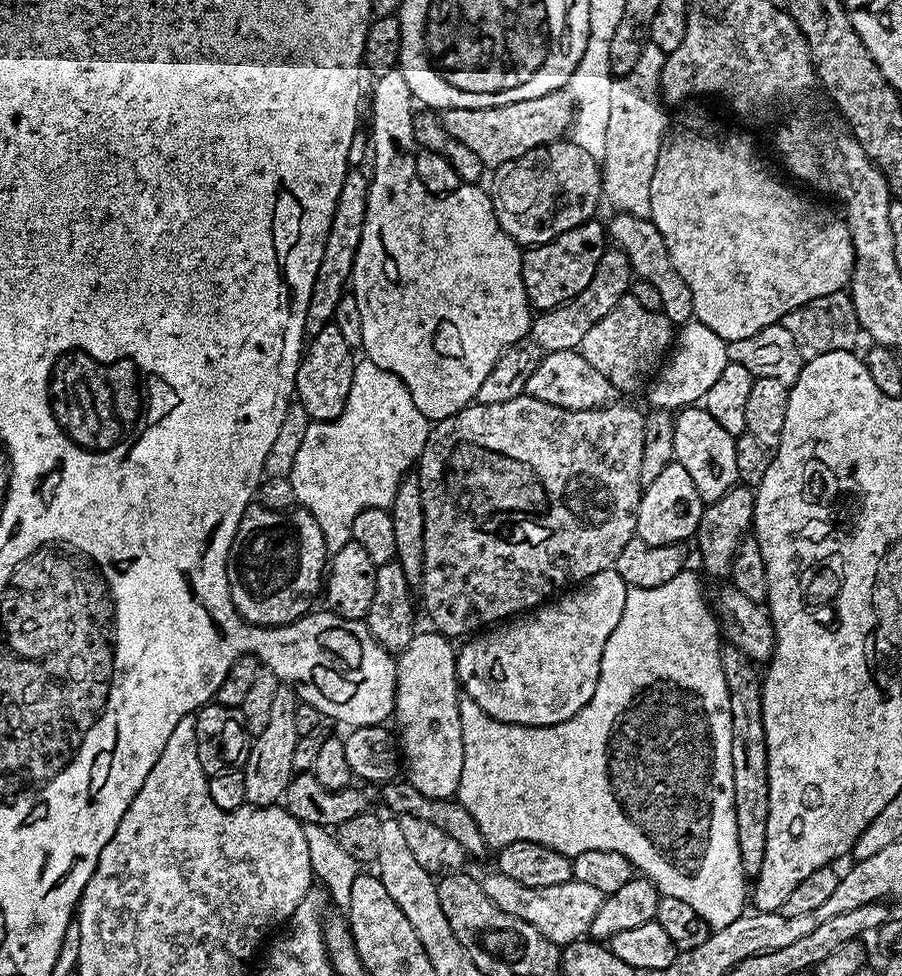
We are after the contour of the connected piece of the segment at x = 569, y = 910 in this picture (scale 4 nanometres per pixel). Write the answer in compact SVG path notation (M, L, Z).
M492 870L488 877L480 880L482 890L498 910L506 910L508 916L522 918L538 934L542 934L550 942L558 946L567 946L585 939L591 933L592 923L604 901L605 892L586 882L567 880L558 886L522 886L522 882L514 882L514 878L506 878L498 870Z

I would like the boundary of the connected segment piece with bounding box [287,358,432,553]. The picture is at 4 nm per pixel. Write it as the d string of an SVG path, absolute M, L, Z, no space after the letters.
M366 358L356 360L354 382L350 386L342 414L333 420L317 420L310 424L302 446L295 455L293 469L287 476L294 486L296 504L305 508L314 518L318 530L322 530L322 538L329 553L342 550L342 546L348 544L352 538L352 520L358 518L362 510L391 509L394 494L398 494L398 486L413 471L431 432L432 424L422 414L422 410L414 406L410 390L406 390L406 386L393 372L382 370L382 366L374 366L374 362Z

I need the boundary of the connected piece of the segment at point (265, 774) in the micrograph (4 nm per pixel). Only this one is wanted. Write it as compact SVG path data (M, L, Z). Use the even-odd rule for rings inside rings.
M286 684L278 686L270 709L270 718L262 734L252 741L252 749L243 766L246 782L246 801L254 808L271 808L279 805L284 799L286 786L292 781L295 773L293 755L295 743L298 742L298 726L294 726L294 710L298 703L296 691Z

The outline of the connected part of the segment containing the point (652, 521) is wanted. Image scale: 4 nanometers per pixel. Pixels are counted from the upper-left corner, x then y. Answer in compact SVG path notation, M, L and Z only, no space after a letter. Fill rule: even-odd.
M673 462L654 478L654 482L643 485L640 505L636 515L635 539L650 546L684 544L695 537L698 522L702 518L706 505L698 494L688 471L681 464Z

